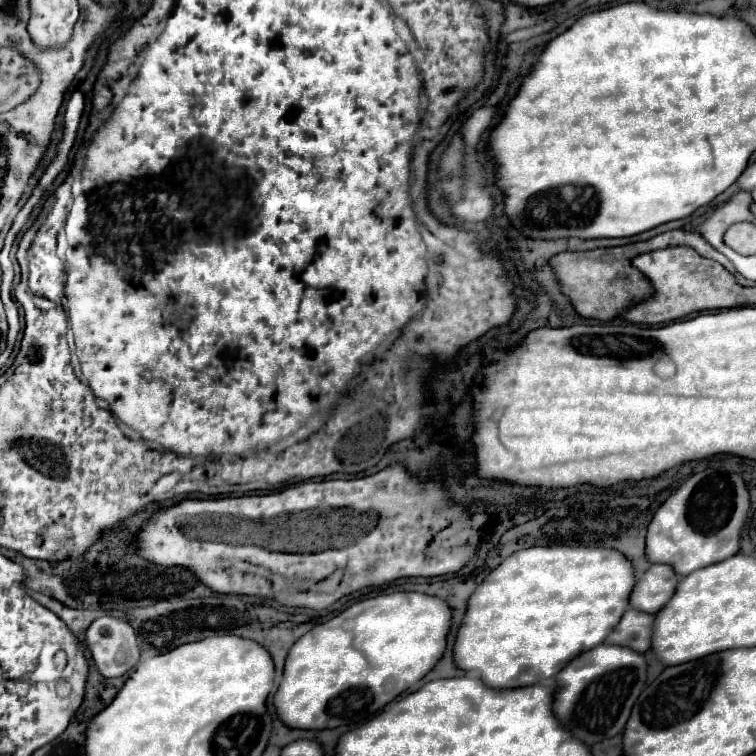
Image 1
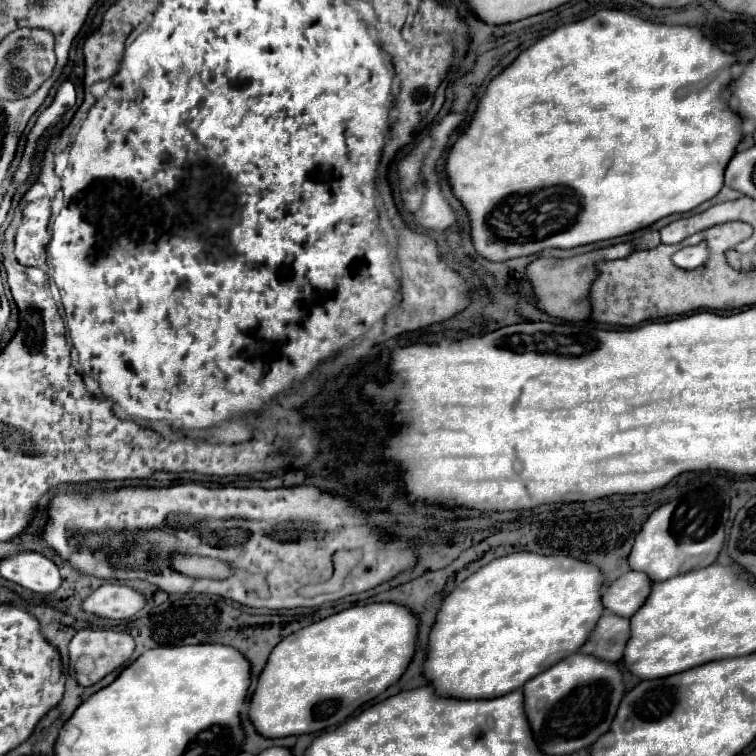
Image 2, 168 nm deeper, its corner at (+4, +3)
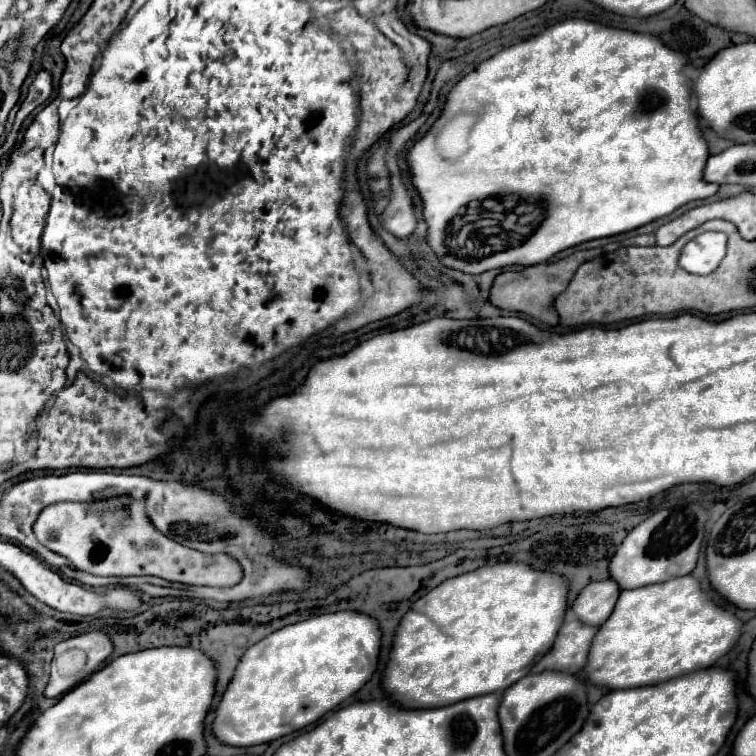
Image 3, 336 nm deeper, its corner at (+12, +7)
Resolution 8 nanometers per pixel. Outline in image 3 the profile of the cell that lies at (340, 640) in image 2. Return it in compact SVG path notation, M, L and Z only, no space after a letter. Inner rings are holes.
M350 610L312 616L304 622L272 632L258 644L250 646L236 664L234 676L216 708L216 718L212 722L216 740L228 746L256 746L314 724L324 714L336 710L372 678L378 666L380 636L382 634L374 618Z

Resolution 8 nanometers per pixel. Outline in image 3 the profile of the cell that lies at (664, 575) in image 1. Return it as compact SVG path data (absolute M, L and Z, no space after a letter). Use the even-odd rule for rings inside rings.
M614 580L592 582L580 590L572 604L572 612L576 618L588 626L600 626L608 620L614 610L614 604L620 596L620 588Z

